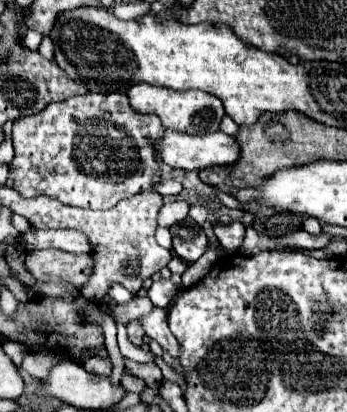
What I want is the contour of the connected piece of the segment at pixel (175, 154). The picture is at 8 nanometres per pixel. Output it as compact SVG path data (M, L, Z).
M166 130L156 142L156 154L172 168L202 170L208 166L224 166L238 160L240 148L236 140L224 132L214 134L182 134Z

